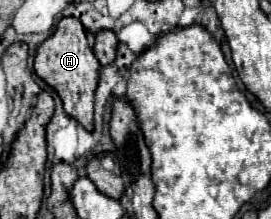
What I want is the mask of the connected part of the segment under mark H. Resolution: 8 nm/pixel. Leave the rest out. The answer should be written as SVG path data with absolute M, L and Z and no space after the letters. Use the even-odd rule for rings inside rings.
M63 17L57 23L55 33L39 45L33 67L35 73L59 93L65 113L87 131L93 131L93 97L99 83L101 63L97 61L93 49L87 43L87 33L81 21L75 17Z

